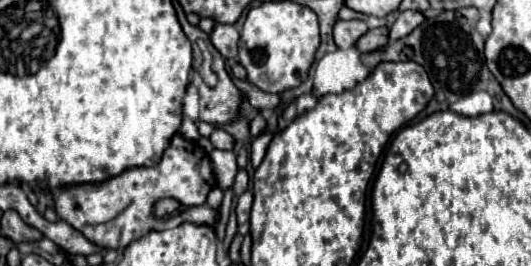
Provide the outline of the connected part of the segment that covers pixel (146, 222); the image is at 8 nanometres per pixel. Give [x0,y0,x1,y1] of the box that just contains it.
[55,133,215,249]

